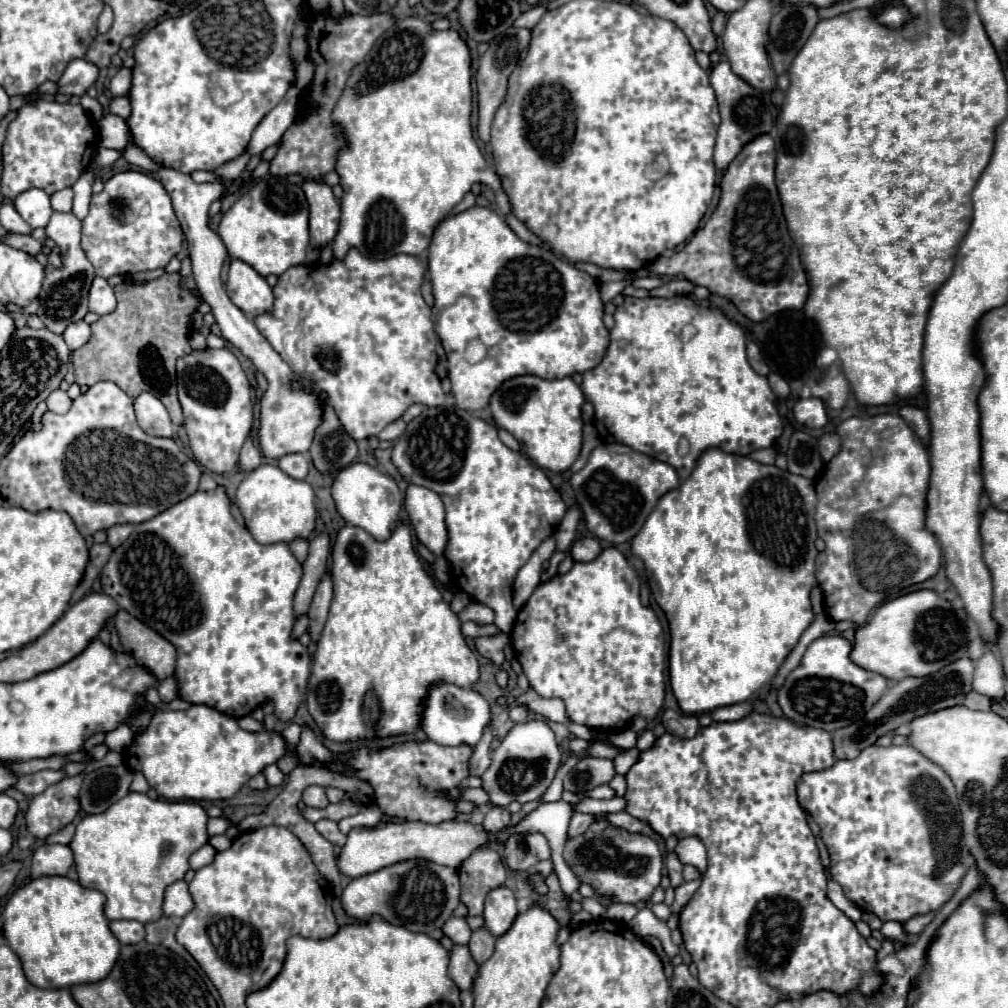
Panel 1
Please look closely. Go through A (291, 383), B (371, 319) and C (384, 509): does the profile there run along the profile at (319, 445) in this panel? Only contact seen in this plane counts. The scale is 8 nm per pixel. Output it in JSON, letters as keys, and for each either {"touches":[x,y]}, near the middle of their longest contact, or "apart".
{"A":{"touches":[317,428]},"B":{"touches":[341,423]},"C":{"touches":[345,466]}}

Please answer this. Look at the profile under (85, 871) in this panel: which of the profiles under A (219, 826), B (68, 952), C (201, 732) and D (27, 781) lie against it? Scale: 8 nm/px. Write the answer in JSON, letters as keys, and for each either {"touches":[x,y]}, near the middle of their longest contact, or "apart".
{"A":{"touches":[207,827]},"B":{"touches":[101,892]},"C":{"touches":[178,800]},"D":"apart"}

